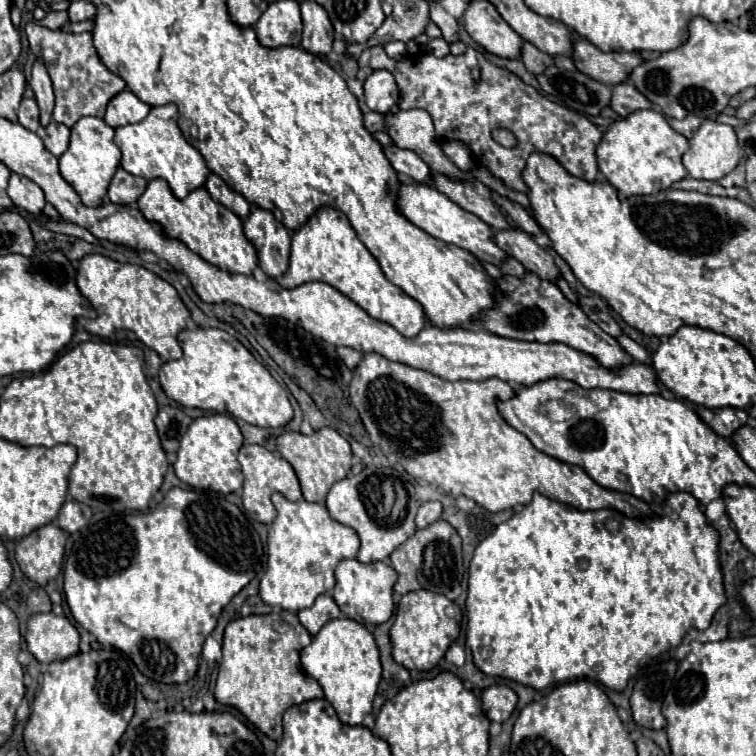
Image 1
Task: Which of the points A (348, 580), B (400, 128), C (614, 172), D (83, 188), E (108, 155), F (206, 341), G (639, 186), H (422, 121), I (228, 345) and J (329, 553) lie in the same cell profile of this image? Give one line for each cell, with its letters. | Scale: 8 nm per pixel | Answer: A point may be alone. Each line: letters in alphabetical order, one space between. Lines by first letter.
A
B H
C G
D E
F I
J

